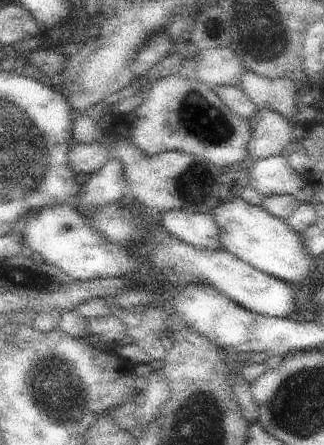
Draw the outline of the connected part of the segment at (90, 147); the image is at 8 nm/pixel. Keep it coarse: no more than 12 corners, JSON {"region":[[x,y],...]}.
{"region":[[70,143],[69,167],[91,175],[112,154],[100,143]]}

